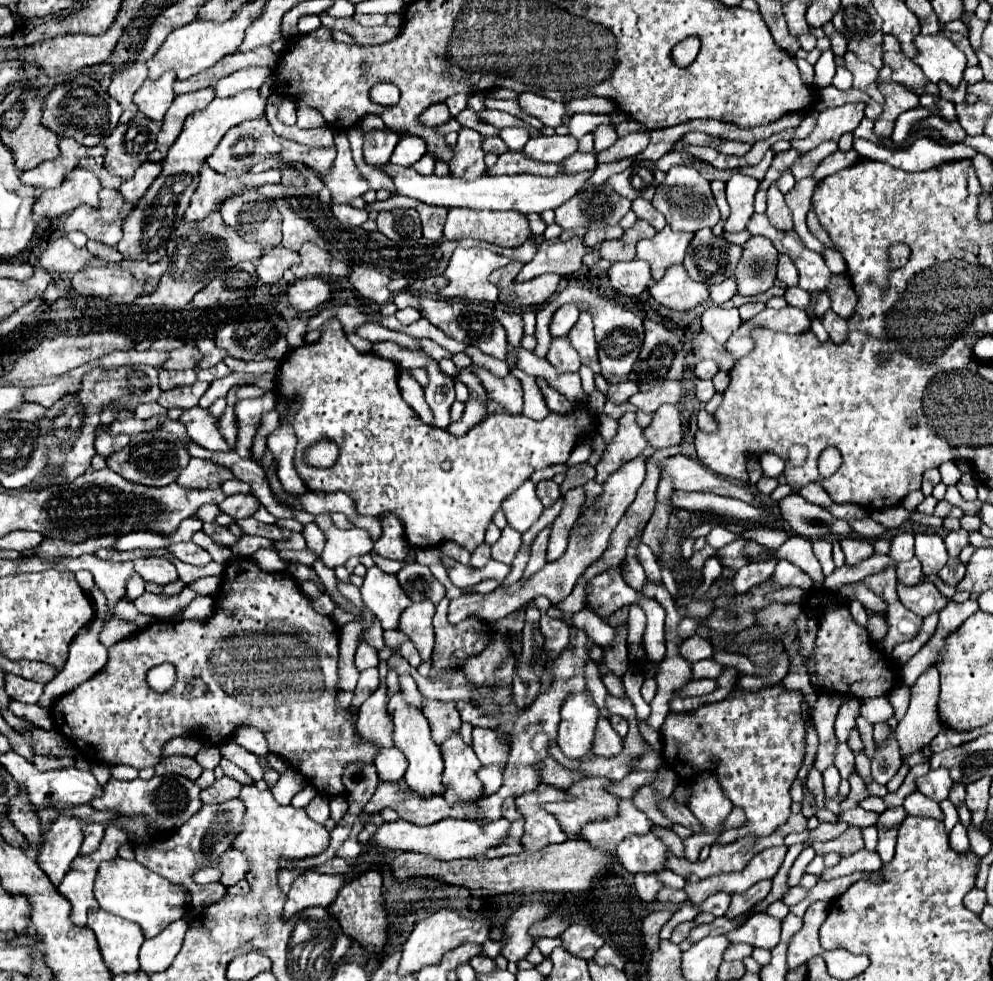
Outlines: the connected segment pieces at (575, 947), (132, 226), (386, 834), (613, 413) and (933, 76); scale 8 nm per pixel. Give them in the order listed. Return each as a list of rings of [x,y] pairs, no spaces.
[[[571,924],[563,934],[561,934],[561,940],[563,940],[563,946],[579,956],[579,958],[593,958],[595,952],[605,944],[603,936],[599,936],[591,926],[585,926],[585,924]]]
[[[245,90],[229,98],[213,98],[205,110],[195,112],[185,120],[183,132],[169,148],[165,160],[161,162],[163,166],[161,174],[155,178],[149,192],[137,202],[137,206],[123,222],[123,238],[117,244],[117,250],[123,254],[125,260],[147,260],[153,264],[167,254],[167,242],[177,230],[191,202],[191,196],[197,190],[203,162],[213,154],[215,146],[221,142],[227,130],[231,130],[233,126],[249,118],[255,118],[257,114],[263,114],[263,110],[265,110],[265,102],[259,98],[259,92]]]
[[[447,818],[441,820],[433,826],[415,826],[405,820],[397,822],[385,822],[381,828],[377,828],[377,834],[373,836],[373,842],[377,846],[387,848],[387,850],[407,850],[407,852],[423,852],[433,858],[443,858],[443,860],[455,860],[455,858],[475,858],[483,856],[487,850],[501,846],[501,840],[507,838],[511,822],[501,818],[497,822],[479,826],[477,822],[465,822],[465,820],[455,820]]]
[[[611,400],[605,402],[605,414],[607,414],[607,416],[619,420],[625,412],[637,412],[637,406],[633,406],[631,402],[623,402],[623,404],[615,404],[615,402],[611,402]]]
[[[919,34],[915,46],[919,48],[919,56],[913,58],[913,62],[921,66],[923,74],[933,84],[945,80],[953,88],[959,86],[965,70],[965,54],[945,34]]]

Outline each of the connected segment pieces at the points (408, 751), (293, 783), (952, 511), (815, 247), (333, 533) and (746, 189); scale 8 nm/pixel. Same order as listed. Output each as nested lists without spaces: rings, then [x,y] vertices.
[[[395,692],[389,700],[389,712],[393,716],[393,742],[395,746],[405,754],[409,768],[403,776],[403,780],[415,788],[417,792],[421,792],[421,796],[429,796],[429,794],[443,794],[443,786],[441,786],[441,774],[443,774],[443,760],[441,760],[441,752],[439,746],[433,742],[431,738],[431,730],[429,730],[429,722],[423,716],[423,712],[411,704],[405,702],[403,692]]]
[[[289,768],[285,774],[281,774],[279,782],[271,788],[271,794],[281,804],[291,804],[291,798],[305,788],[305,778],[297,770]]]
[[[941,500],[937,504],[937,508],[935,508],[935,516],[941,516],[941,518],[947,518],[947,516],[961,518],[963,516],[963,510],[957,508],[957,506],[953,506],[953,504],[949,504],[949,502],[945,502],[945,500]]]
[[[803,178],[795,184],[795,188],[785,194],[787,198],[787,206],[791,208],[793,212],[793,220],[795,220],[795,232],[799,234],[799,238],[813,250],[813,252],[819,252],[823,254],[825,246],[809,232],[807,224],[805,224],[805,216],[807,216],[807,210],[811,208],[811,198],[813,198],[813,192],[815,192],[815,186],[817,186],[817,180],[815,178]]]
[[[317,514],[315,524],[325,534],[325,548],[319,558],[327,568],[343,566],[351,556],[367,554],[373,549],[374,542],[365,530],[361,528],[341,530],[333,524],[329,514]]]
[[[733,174],[727,182],[727,202],[731,206],[731,214],[725,222],[725,232],[741,232],[747,228],[747,222],[755,214],[753,196],[759,188],[759,180]]]

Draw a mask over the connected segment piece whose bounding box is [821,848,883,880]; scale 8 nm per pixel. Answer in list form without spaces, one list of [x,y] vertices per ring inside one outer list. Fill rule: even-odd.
[[[859,850],[851,856],[845,856],[841,858],[841,862],[833,868],[825,868],[823,874],[821,874],[821,880],[831,880],[831,878],[837,878],[837,876],[845,876],[845,874],[853,874],[853,872],[859,872],[859,870],[865,870],[865,872],[875,872],[879,870],[883,864],[881,864],[881,858],[877,852],[869,852],[869,850]]]

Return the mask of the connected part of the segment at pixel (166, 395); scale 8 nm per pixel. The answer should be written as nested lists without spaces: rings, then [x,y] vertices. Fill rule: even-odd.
[[[197,380],[191,386],[179,386],[179,388],[163,392],[159,398],[159,404],[167,410],[169,408],[189,410],[189,408],[195,408],[199,404],[199,398],[205,394],[207,388],[209,388],[209,382],[201,382],[201,380]]]

